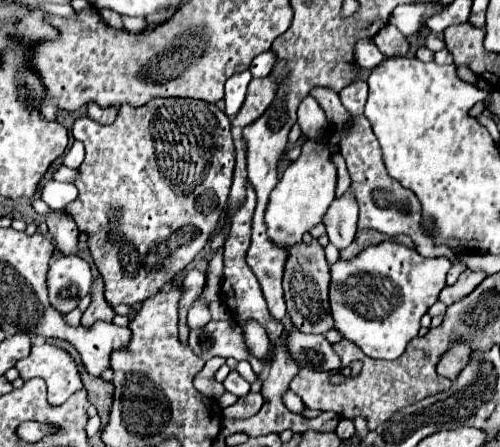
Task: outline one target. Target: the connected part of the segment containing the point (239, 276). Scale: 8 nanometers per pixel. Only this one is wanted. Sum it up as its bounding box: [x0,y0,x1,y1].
[222,181,284,341]

